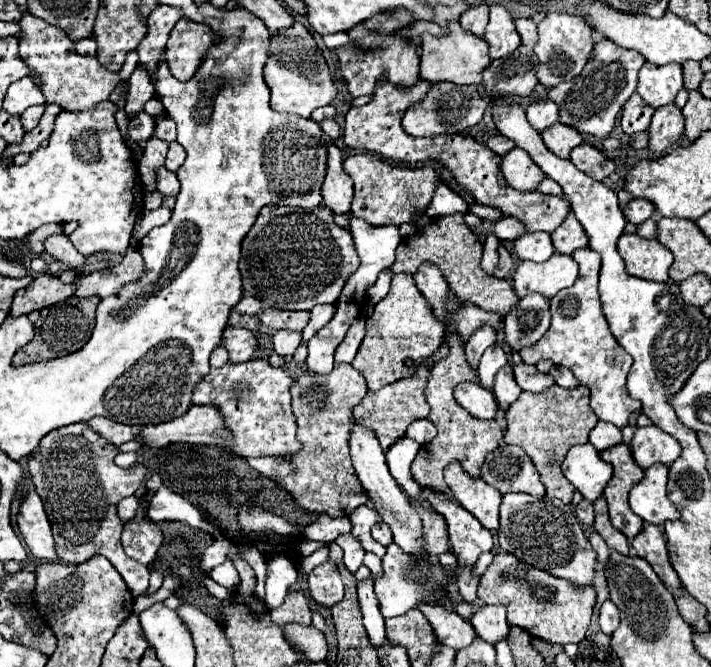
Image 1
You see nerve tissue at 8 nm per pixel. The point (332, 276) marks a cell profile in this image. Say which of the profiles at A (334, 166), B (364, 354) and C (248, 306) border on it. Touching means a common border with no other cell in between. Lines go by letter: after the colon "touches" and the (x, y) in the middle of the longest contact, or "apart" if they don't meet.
A: touches (329, 208)
B: apart
C: touches (256, 298)

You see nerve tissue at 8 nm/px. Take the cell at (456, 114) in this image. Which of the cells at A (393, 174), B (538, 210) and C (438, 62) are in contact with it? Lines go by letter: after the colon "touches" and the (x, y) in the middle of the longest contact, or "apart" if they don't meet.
A: apart
B: touches (423, 136)
C: touches (461, 85)

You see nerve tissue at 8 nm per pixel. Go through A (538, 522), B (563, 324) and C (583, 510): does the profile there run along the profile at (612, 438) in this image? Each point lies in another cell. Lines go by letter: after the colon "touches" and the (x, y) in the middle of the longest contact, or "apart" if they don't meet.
A: apart
B: touches (610, 423)
C: apart

